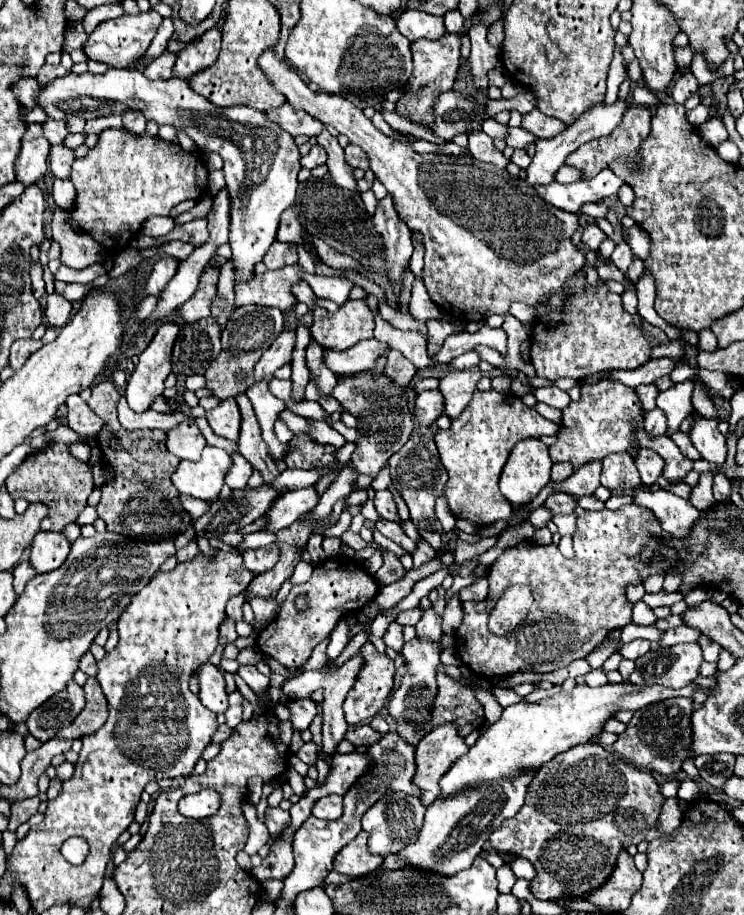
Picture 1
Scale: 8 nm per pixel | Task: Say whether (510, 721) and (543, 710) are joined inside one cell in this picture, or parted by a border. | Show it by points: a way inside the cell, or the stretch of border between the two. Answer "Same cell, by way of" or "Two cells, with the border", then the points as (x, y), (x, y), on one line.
Same cell, by way of (526, 717)

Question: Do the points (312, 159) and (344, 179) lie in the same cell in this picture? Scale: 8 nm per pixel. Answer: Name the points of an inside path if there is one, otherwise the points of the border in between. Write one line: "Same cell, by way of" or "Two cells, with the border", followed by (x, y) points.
Two cells, with the border (318, 144), (326, 150), (326, 164)

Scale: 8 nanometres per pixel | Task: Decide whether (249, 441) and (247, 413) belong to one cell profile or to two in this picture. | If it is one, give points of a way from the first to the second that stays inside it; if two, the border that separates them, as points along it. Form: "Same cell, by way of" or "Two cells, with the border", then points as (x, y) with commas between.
Same cell, by way of (248, 427)

